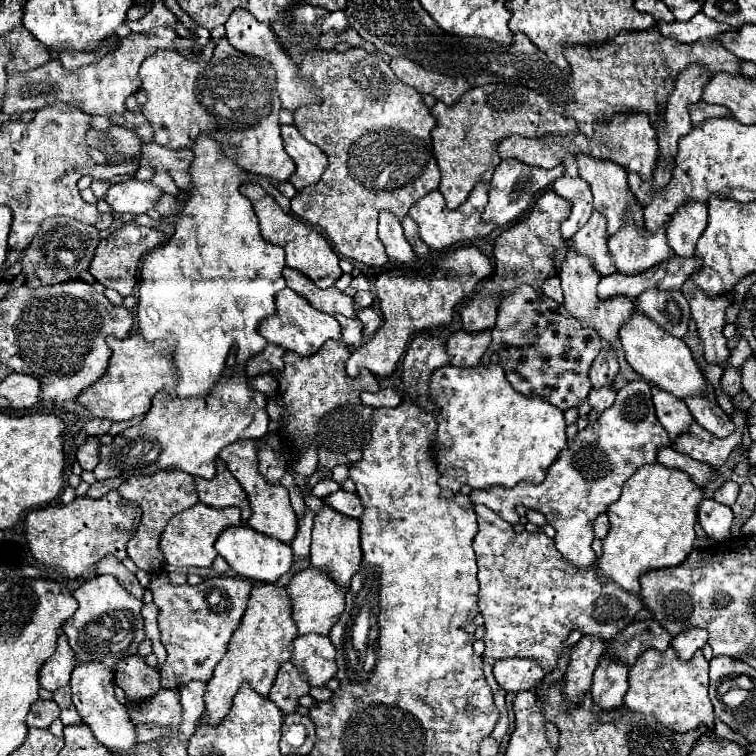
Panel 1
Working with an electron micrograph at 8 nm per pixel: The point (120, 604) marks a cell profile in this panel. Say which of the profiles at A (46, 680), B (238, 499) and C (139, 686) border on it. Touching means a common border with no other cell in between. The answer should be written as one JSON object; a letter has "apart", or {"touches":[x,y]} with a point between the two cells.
{"A":{"touches":[70,647]},"B":"apart","C":{"touches":[122,659]}}

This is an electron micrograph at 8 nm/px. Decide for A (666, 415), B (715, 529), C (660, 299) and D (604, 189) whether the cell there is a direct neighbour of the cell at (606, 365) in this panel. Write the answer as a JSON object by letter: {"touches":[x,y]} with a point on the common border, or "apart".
{"A":"apart","B":"apart","C":"apart","D":"apart"}

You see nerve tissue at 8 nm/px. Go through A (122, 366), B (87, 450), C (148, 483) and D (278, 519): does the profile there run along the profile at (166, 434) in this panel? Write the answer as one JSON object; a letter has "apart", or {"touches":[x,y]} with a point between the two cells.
{"A":{"touches":[154,396]},"B":{"touches":[98,457]},"C":{"touches":[159,471]},"D":{"touches":[235,441]}}

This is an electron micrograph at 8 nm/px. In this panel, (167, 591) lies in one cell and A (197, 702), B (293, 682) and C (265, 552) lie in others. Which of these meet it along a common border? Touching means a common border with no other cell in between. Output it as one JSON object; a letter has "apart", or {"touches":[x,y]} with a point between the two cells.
{"A":{"touches":[193,680]},"B":"apart","C":{"touches":[246,577]}}

